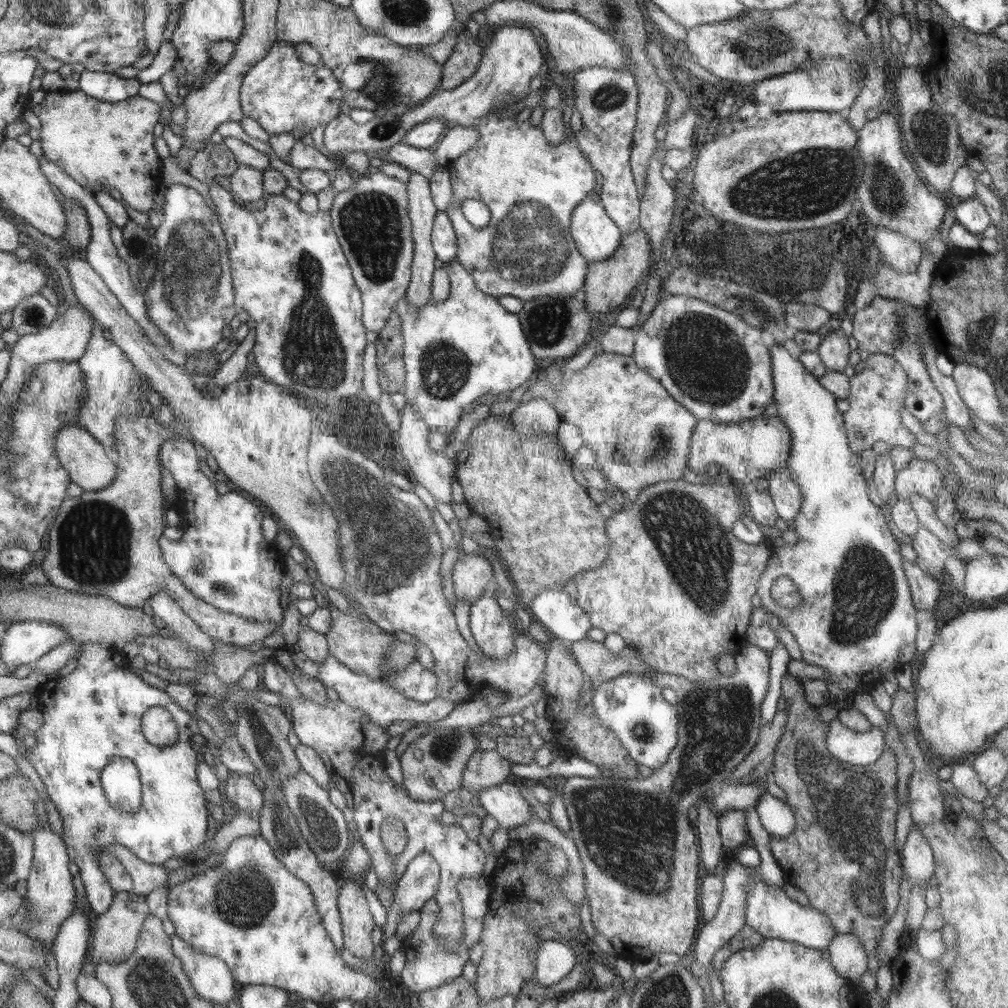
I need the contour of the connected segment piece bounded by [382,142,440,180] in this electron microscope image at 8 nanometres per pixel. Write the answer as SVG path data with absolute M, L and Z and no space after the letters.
M400 142L382 149L386 151L386 154L392 156L392 162L397 162L404 168L412 170L412 173L419 172L428 180L436 167L440 165L434 156L433 148L425 149Z

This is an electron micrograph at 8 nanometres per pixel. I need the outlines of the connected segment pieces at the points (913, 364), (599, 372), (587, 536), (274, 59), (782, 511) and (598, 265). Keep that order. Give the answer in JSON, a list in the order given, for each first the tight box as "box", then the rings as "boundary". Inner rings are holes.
[{"box":[851,296,944,421],"boundary":[[[877,296],[868,307],[857,310],[851,317],[853,321],[853,333],[851,334],[858,341],[857,352],[862,354],[866,360],[870,355],[886,354],[895,358],[906,371],[908,382],[906,388],[905,409],[913,414],[918,421],[925,421],[935,418],[944,410],[944,396],[935,388],[930,380],[926,363],[923,361],[919,336],[928,330],[928,320],[924,308],[914,307],[894,298]]]},{"box":[521,351,698,496],"boundary":[[[600,351],[586,365],[586,368],[570,372],[565,378],[563,378],[563,380],[561,380],[561,382],[559,382],[559,384],[551,384],[551,382],[547,382],[545,379],[540,379],[531,384],[528,391],[523,394],[521,404],[532,400],[534,397],[546,400],[546,402],[548,402],[548,404],[556,410],[556,413],[562,421],[579,428],[580,435],[582,436],[582,440],[584,442],[583,446],[588,447],[595,452],[597,468],[601,470],[608,482],[619,488],[620,496],[632,496],[642,489],[645,489],[647,486],[663,481],[682,479],[688,463],[690,438],[692,437],[692,432],[694,431],[694,427],[696,427],[698,421],[694,415],[684,408],[684,406],[678,404],[674,398],[668,395],[668,392],[664,389],[660,382],[658,382],[658,379],[652,378],[647,371],[642,370],[641,367],[637,365],[636,360],[631,356]]]},{"box":[454,417,612,610],"boundary":[[[487,417],[480,421],[478,427],[472,429],[470,437],[468,438],[465,446],[462,450],[458,451],[455,464],[455,477],[454,480],[460,483],[464,492],[464,500],[469,510],[479,514],[486,522],[488,522],[490,531],[489,534],[494,538],[494,551],[500,553],[500,556],[504,558],[506,567],[510,574],[510,580],[513,581],[514,588],[516,590],[517,599],[526,610],[529,610],[531,602],[537,597],[537,594],[542,589],[553,588],[554,590],[563,589],[565,584],[569,580],[573,580],[578,573],[583,570],[594,570],[600,568],[605,564],[609,556],[609,547],[612,543],[609,540],[608,532],[606,531],[606,520],[600,514],[596,502],[588,496],[588,492],[576,484],[574,476],[572,476],[572,464],[566,460],[566,454],[562,450],[562,446],[558,444],[559,440],[554,435],[540,435],[538,437],[525,437],[517,432],[517,428],[514,428],[514,422],[511,419],[498,417]]]},{"box":[241,39,344,134],"boundary":[[[277,39],[269,54],[248,73],[241,86],[241,109],[245,116],[253,118],[268,134],[284,134],[292,132],[298,126],[304,125],[311,132],[320,125],[326,126],[341,113],[340,106],[344,100],[344,88],[341,81],[333,74],[329,67],[323,65],[309,65],[302,62],[294,43]]]},{"box":[768,467,803,520],"boundary":[[[786,467],[778,469],[768,478],[768,492],[773,498],[777,513],[784,520],[794,520],[800,512],[803,494],[797,482],[790,479]]]},{"box":[584,229,652,312],"boundary":[[[638,229],[636,232],[624,234],[622,244],[612,257],[602,262],[589,262],[589,274],[586,277],[584,289],[585,307],[588,312],[614,311],[616,306],[630,296],[630,292],[640,283],[642,272],[650,266],[652,262],[652,250],[649,243],[648,234],[644,230]]]}]

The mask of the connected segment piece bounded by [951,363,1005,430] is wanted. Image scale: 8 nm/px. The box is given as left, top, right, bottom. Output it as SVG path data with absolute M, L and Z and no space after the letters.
M958 363L951 377L956 381L965 406L976 418L1005 430L1004 408L998 401L995 384L986 370L968 363Z

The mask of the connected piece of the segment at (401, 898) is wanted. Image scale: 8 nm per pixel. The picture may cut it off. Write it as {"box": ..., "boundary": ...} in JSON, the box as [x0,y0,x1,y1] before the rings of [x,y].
{"box":[382,854,441,938],"boundary":[[[431,854],[414,857],[407,868],[392,894],[392,905],[388,907],[386,924],[382,926],[384,938],[394,938],[402,916],[420,911],[438,889],[441,866]]]}

